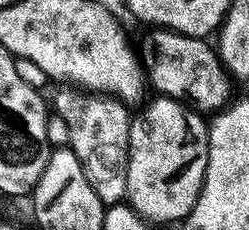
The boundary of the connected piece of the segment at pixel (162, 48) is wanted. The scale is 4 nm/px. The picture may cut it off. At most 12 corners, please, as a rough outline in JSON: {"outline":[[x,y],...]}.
{"outline":[[156,29],[146,77],[165,97],[212,115],[233,96],[202,37]]}

